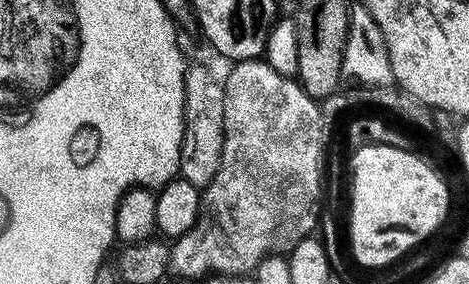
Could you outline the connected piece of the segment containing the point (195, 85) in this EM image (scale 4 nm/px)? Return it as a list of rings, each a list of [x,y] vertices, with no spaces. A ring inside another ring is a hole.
[[[190,64],[186,67],[184,96],[186,131],[182,137],[178,174],[188,180],[188,184],[205,188],[212,184],[224,152],[224,85],[208,67]]]

